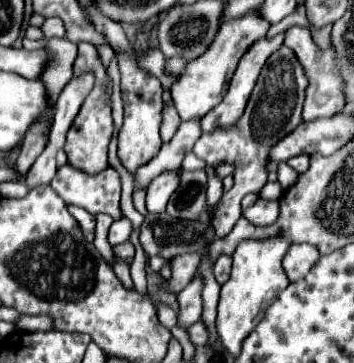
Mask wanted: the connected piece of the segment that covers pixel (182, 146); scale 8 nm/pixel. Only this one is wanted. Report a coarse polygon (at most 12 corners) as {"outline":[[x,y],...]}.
{"outline":[[199,119],[183,121],[159,155],[135,171],[147,187],[163,171],[179,169],[201,135]]}

